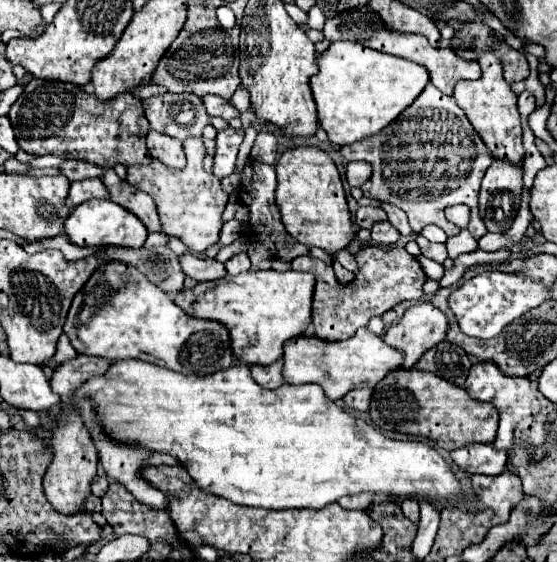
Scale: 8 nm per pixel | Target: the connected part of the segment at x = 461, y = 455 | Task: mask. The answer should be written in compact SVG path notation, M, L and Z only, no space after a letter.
M469 443L455 451L451 451L453 461L463 467L467 473L483 473L483 475L499 475L505 471L507 451L497 451L489 443Z

